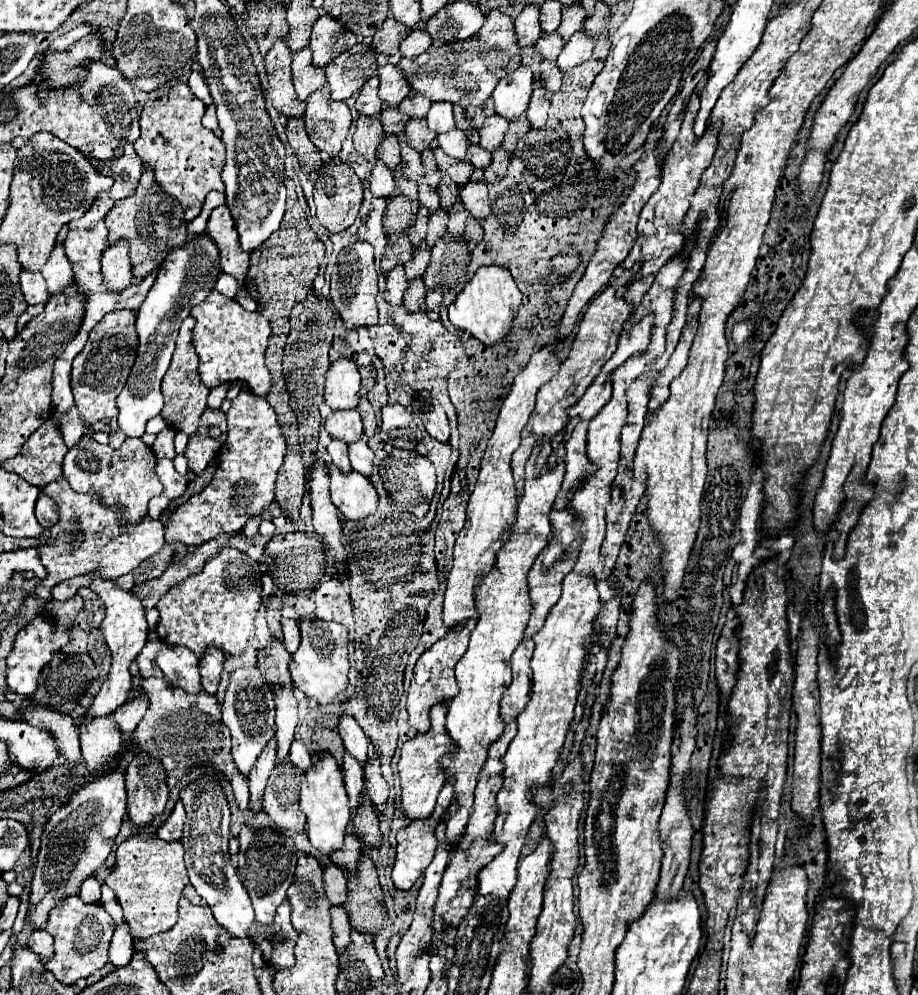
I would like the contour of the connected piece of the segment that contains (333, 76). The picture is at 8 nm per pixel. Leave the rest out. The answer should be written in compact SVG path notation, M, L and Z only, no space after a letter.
M357 42L347 52L339 54L327 68L331 100L349 100L377 72L377 54L369 44Z

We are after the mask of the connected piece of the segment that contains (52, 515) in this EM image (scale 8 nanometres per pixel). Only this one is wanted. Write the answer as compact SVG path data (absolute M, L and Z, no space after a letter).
M41 494L39 500L37 500L37 506L35 506L35 516L37 516L41 526L51 528L59 520L59 508L57 508L57 504L49 496Z

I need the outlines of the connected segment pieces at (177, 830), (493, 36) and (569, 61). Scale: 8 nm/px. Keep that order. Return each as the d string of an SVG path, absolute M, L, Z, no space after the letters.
M179 800L179 802L175 804L175 808L171 810L171 814L167 816L167 820L157 828L157 836L163 838L163 840L181 838L183 822L185 822L185 808L183 808L183 802Z
M491 10L487 22L475 36L455 44L445 44L443 48L429 48L415 58L401 58L399 62L407 82L415 92L429 96L433 102L449 100L453 104L461 104L463 108L471 104L479 106L491 98L491 92L503 74L517 70L519 64L521 50L517 46L515 26L513 20L501 10Z
M579 30L575 36L571 36L571 40L563 46L559 58L557 58L557 64L563 72L571 70L573 66L577 66L579 62L587 60L591 56L595 48L595 42L591 36L587 36L583 30Z

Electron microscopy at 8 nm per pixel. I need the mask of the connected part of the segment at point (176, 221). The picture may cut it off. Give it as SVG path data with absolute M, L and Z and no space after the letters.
M149 168L143 170L133 196L123 198L113 206L113 210L105 218L105 224L109 228L109 244L115 244L121 238L129 240L133 276L137 278L143 278L151 270L159 268L171 248L177 248L187 240L187 222L183 220L181 204L159 188L155 174Z

